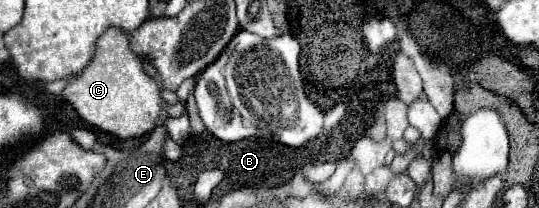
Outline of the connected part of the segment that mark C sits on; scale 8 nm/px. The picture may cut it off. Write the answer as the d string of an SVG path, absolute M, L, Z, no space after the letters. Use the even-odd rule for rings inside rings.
M110 27L100 37L94 59L84 69L82 77L62 91L62 97L74 105L84 121L120 139L142 137L156 127L158 117L178 117L184 111L182 103L164 103L158 83L144 71L140 57L130 47L130 35L118 27Z

